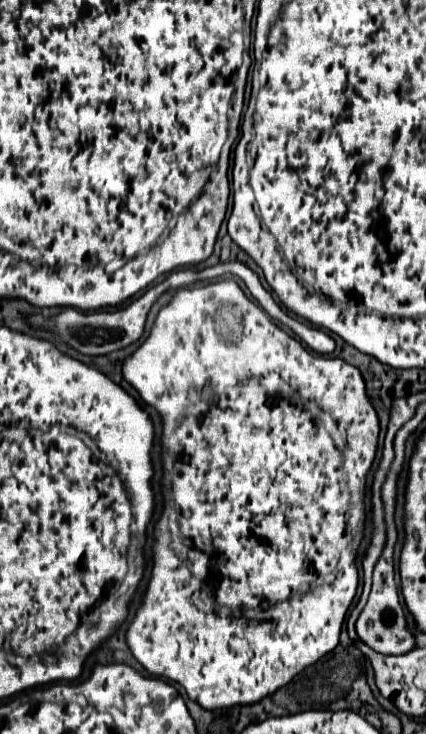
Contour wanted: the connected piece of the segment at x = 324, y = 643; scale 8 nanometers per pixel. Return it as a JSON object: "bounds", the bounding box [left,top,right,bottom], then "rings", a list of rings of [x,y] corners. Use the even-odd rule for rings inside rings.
{"bounds":[122,279,380,709],"rings":[[[222,279],[222,281],[208,283],[204,287],[194,287],[194,289],[178,289],[174,293],[172,301],[158,311],[156,321],[154,321],[146,341],[130,357],[124,359],[122,377],[138,391],[140,399],[146,405],[156,409],[156,413],[160,415],[162,425],[164,425],[164,433],[162,433],[164,475],[161,483],[163,484],[165,508],[158,526],[159,538],[153,545],[152,577],[145,595],[142,597],[142,603],[140,603],[132,623],[128,625],[126,643],[128,643],[134,659],[150,675],[166,677],[170,681],[180,683],[186,689],[188,697],[192,701],[196,701],[198,705],[202,705],[204,709],[230,709],[236,705],[258,703],[260,699],[272,695],[276,689],[288,685],[302,669],[314,665],[322,655],[336,649],[336,645],[340,641],[340,631],[342,631],[346,611],[352,605],[356,589],[358,589],[356,558],[358,547],[363,538],[363,530],[360,534],[352,532],[352,525],[350,525],[350,509],[352,509],[350,499],[352,499],[352,495],[348,489],[348,477],[342,471],[342,455],[336,447],[337,443],[340,445],[342,443],[348,447],[349,451],[354,452],[354,461],[359,460],[358,473],[364,473],[364,478],[366,478],[372,467],[372,461],[376,457],[380,421],[378,421],[376,409],[372,407],[372,403],[366,395],[364,379],[354,365],[348,365],[342,359],[318,357],[318,355],[308,353],[294,337],[290,337],[286,331],[276,327],[270,321],[270,315],[260,305],[252,303],[234,279]],[[192,383],[200,383],[200,385],[192,387],[190,407],[188,407],[188,389]],[[310,399],[316,401],[324,411],[328,411],[336,419],[340,440],[335,440],[335,445],[330,433],[324,427],[316,427],[314,419],[306,411],[306,407],[310,407]],[[179,533],[182,537],[180,539],[180,553],[178,553],[180,559],[174,551],[167,547],[168,538],[178,538]],[[178,569],[184,569],[184,571],[190,569],[190,577],[194,581],[178,579],[181,578],[178,577]]]}

